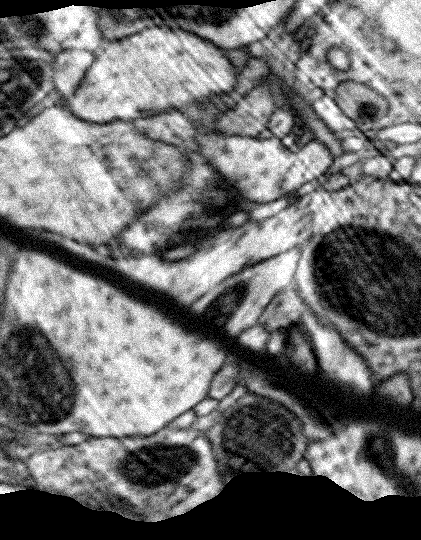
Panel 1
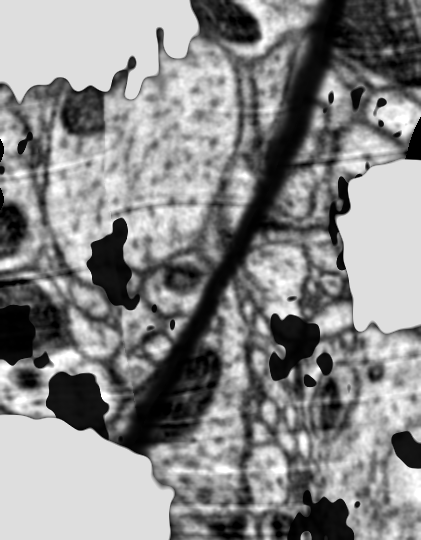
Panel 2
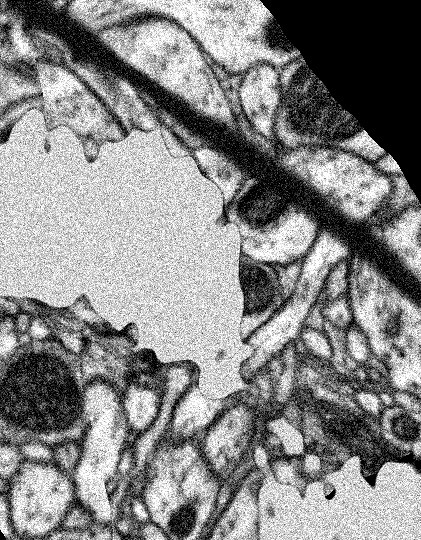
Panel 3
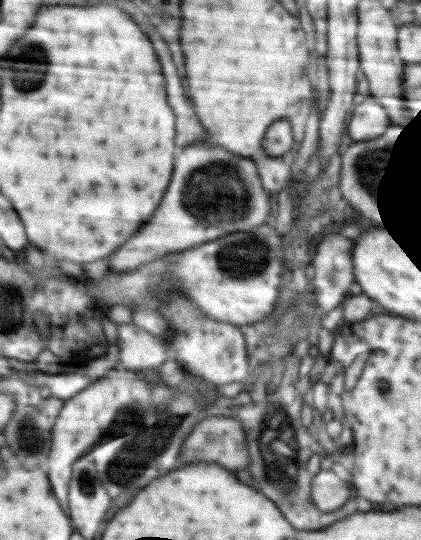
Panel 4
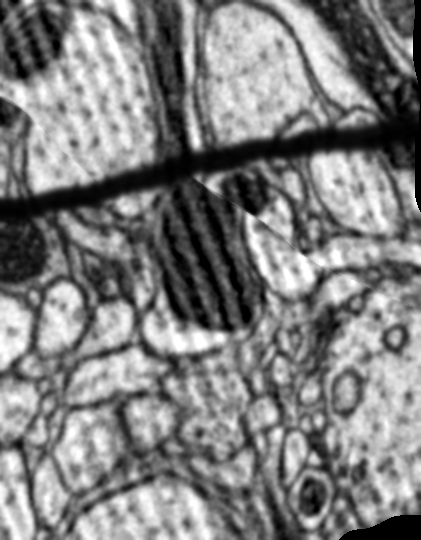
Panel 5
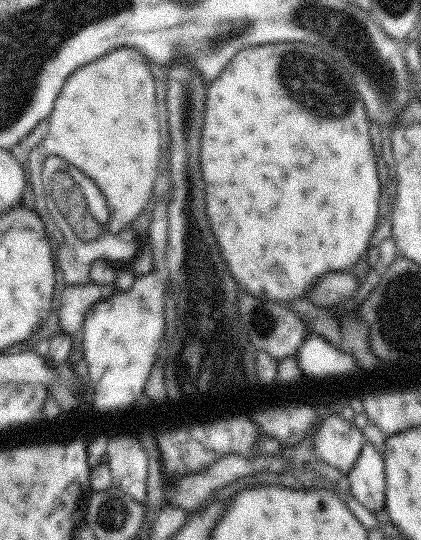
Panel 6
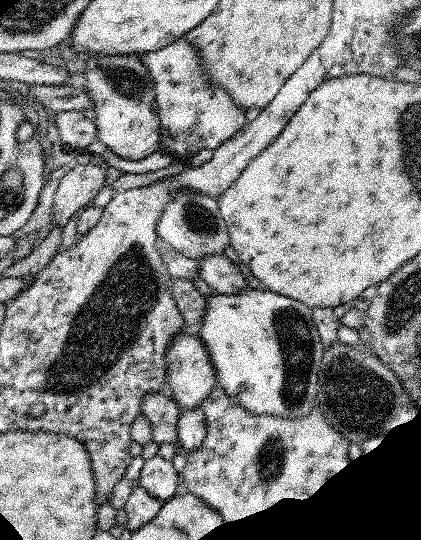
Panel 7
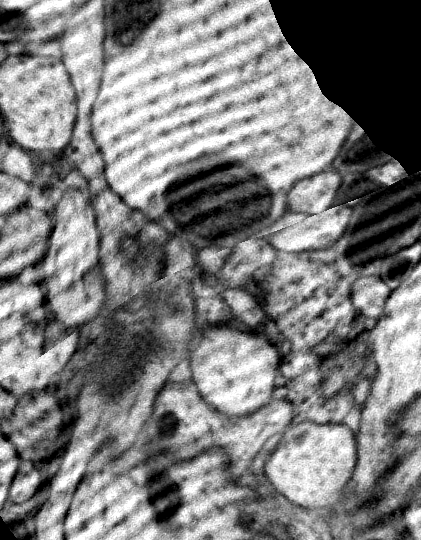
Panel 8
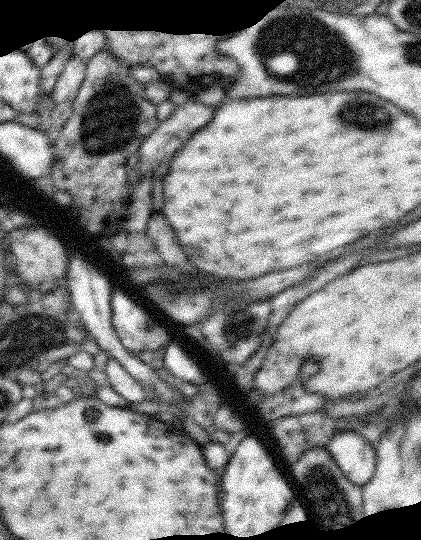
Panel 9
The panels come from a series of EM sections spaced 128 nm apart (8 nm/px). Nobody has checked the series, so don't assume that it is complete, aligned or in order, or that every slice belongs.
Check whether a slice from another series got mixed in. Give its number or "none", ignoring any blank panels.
8

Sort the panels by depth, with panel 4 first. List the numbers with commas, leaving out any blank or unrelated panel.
4, 9, 3, 5, 6, 2, 1, 7

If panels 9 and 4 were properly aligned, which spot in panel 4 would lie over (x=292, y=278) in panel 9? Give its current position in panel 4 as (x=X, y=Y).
(x=185, y=140)

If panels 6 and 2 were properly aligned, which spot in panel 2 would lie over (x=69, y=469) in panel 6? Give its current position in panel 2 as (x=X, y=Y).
(x=320, y=476)

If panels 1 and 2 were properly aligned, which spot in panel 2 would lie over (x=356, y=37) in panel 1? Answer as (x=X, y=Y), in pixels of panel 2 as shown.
(x=407, y=390)

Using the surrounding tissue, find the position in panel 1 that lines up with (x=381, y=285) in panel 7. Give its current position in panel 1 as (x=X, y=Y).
(x=155, y=429)

